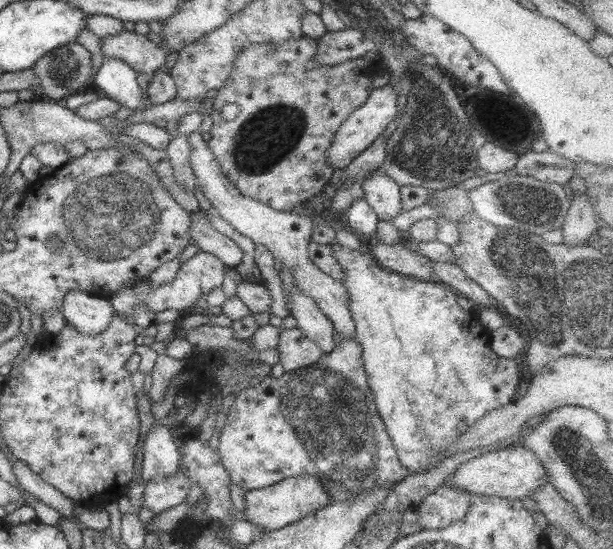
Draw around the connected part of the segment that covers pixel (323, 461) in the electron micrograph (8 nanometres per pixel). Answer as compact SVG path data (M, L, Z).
M344 338L340 340L338 346L334 346L332 351L328 354L322 354L318 361L305 365L304 367L298 367L284 372L281 376L273 378L266 376L253 387L244 387L240 390L234 398L233 403L229 407L226 420L224 420L223 428L219 433L219 444L217 447L218 457L221 461L222 467L229 475L230 481L234 485L241 487L242 491L252 491L269 485L278 483L278 481L289 478L301 476L302 474L312 475L318 478L318 482L323 485L322 488L326 490L331 503L338 503L342 500L350 500L359 495L360 492L368 490L368 488L390 488L400 482L402 478L408 476L408 468L404 468L398 458L396 457L393 445L390 438L386 435L384 424L380 420L380 416L377 413L377 409L367 383L366 372L363 368L363 361L361 358L360 344L354 339Z

